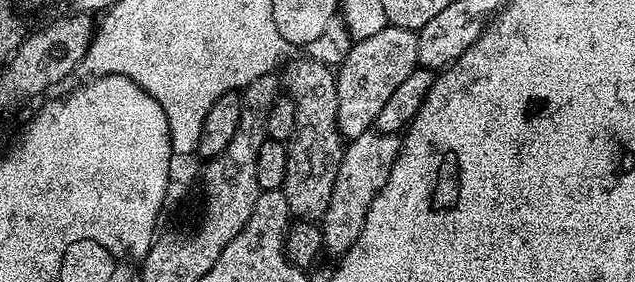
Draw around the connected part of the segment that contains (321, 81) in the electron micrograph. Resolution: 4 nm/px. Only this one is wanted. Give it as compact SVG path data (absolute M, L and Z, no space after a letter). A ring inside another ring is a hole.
M309 58L284 65L282 81L295 104L295 128L286 142L287 167L282 190L290 215L301 220L319 220L325 214L334 190L345 140L338 132L338 88L336 73Z

